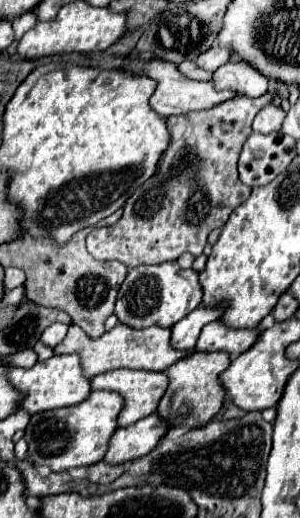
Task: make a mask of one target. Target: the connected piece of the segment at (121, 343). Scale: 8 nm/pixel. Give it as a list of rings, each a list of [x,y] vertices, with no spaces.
[[[118,323],[114,329],[106,331],[102,337],[98,339],[90,339],[88,335],[84,335],[84,331],[80,331],[80,327],[70,325],[68,335],[54,347],[54,353],[76,353],[80,355],[84,373],[88,377],[94,377],[98,373],[104,373],[108,369],[152,369],[152,371],[166,371],[170,365],[174,365],[176,361],[180,361],[182,357],[188,357],[192,353],[196,353],[196,349],[188,349],[188,351],[178,351],[170,347],[170,329],[164,327],[148,327],[148,329],[132,329],[128,325]]]

